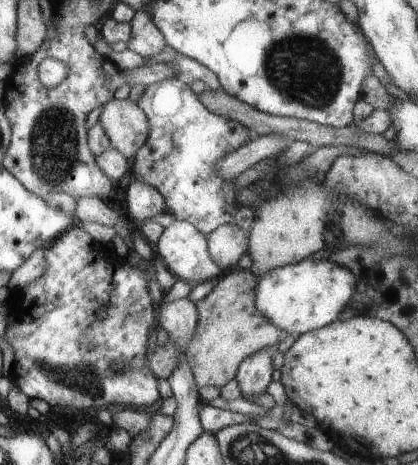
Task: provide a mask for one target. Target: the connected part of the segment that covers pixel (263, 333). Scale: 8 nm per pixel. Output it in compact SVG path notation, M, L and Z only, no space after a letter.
M234 268L225 272L212 291L196 302L199 316L197 329L185 355L198 390L205 386L221 389L235 378L242 360L260 349L276 346L284 337L284 332L256 308L258 279L249 269Z

